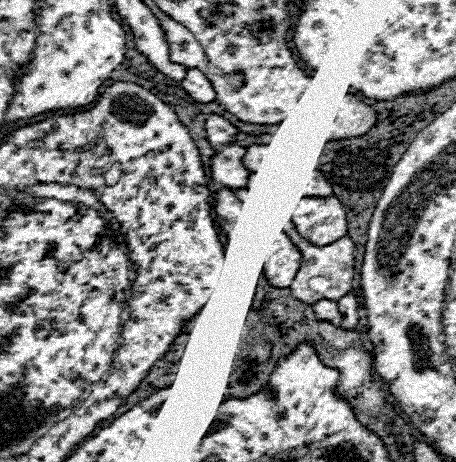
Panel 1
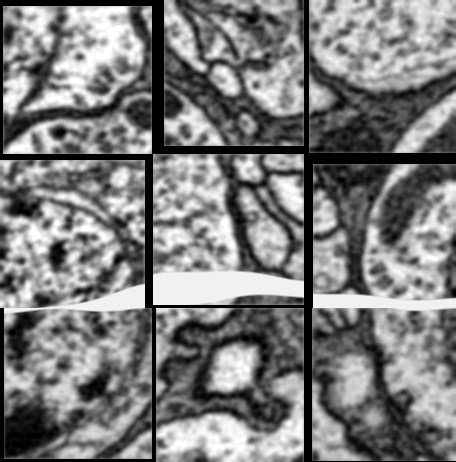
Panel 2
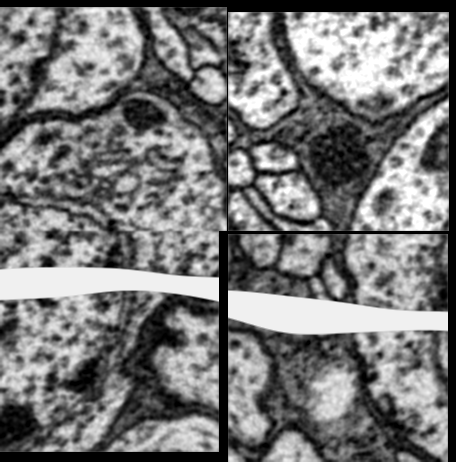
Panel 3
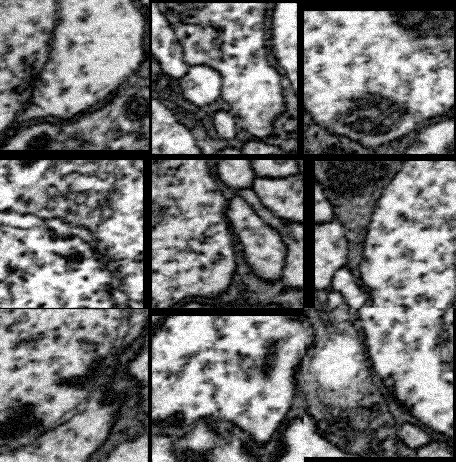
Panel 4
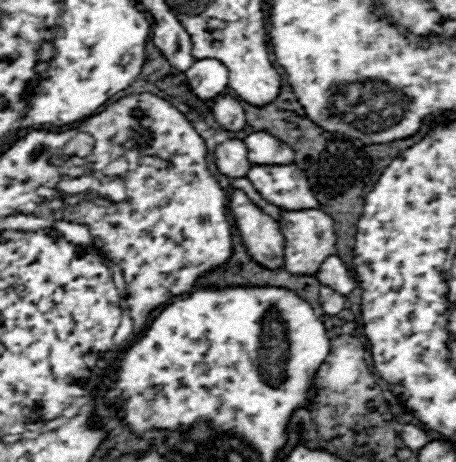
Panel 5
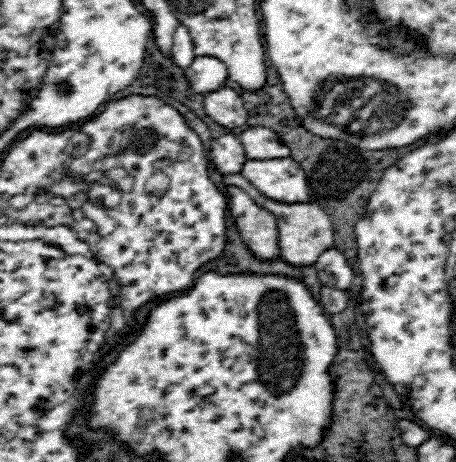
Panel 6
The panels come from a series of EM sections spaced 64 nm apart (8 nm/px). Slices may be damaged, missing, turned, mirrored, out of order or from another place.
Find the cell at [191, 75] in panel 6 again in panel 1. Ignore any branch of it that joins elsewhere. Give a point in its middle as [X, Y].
[195, 83]

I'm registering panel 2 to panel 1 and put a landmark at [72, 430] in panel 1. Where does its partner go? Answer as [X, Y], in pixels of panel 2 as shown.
[91, 441]

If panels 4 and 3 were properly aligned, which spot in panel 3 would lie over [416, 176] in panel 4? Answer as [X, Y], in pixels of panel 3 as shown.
[400, 170]

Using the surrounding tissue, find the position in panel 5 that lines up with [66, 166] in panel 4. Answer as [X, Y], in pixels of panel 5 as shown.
[75, 161]

